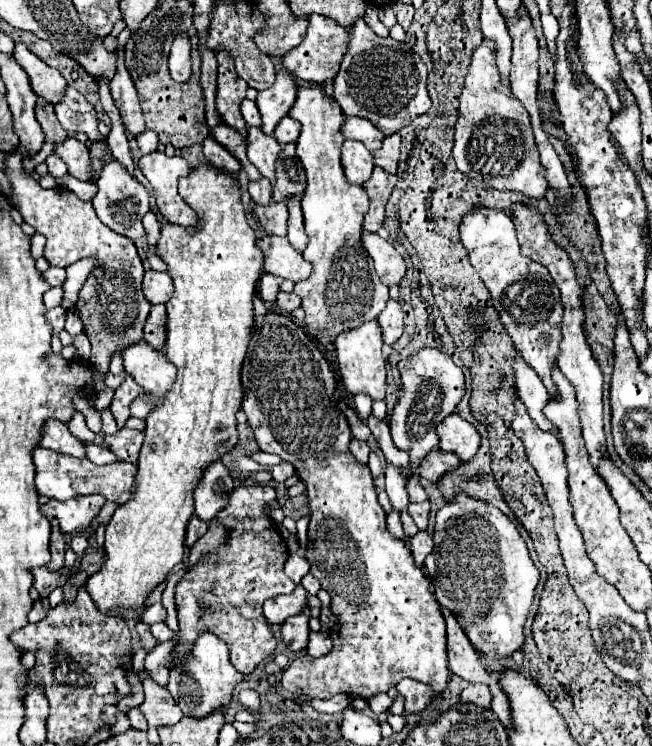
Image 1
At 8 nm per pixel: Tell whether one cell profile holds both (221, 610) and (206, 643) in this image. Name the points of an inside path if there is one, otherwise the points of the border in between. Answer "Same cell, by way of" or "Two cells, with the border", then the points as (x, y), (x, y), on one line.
Two cells, with the border (189, 653), (192, 652), (192, 645), (196, 642), (196, 637), (199, 637), (200, 633), (203, 632), (217, 635), (227, 646)

